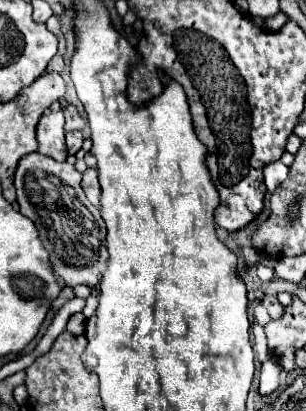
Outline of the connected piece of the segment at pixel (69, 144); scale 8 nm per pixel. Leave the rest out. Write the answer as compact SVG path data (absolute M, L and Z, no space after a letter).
M72 131L72 133L66 133L66 151L68 155L74 155L80 147L82 147L82 133L80 131Z

